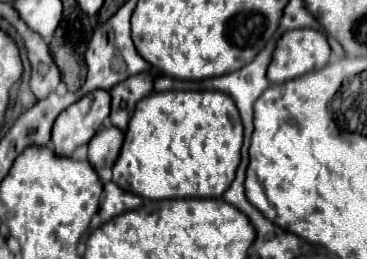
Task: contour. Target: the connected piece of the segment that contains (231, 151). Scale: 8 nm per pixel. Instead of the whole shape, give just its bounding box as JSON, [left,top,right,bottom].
[113,90,243,200]

